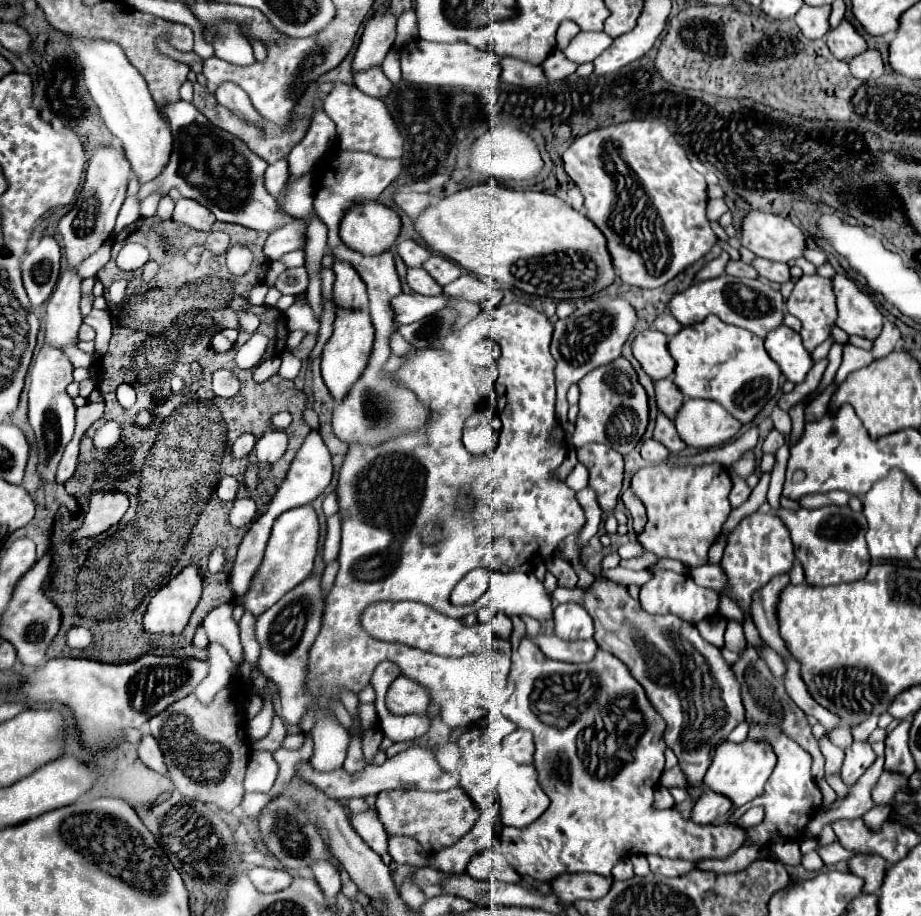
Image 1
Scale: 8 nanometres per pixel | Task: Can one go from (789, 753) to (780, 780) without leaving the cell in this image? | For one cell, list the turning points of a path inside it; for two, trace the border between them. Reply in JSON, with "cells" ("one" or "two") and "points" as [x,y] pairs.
{"cells":"one","points":[[790,767]]}

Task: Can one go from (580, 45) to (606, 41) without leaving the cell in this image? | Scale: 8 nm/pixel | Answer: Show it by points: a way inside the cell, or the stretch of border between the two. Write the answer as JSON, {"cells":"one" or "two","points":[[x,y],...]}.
{"cells":"one","points":[[593,43]]}

